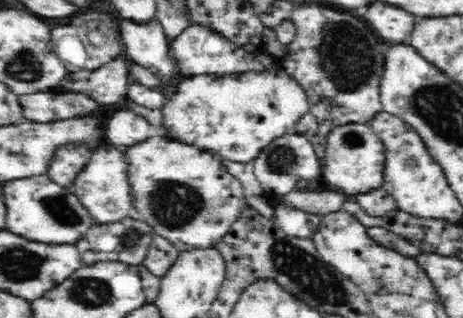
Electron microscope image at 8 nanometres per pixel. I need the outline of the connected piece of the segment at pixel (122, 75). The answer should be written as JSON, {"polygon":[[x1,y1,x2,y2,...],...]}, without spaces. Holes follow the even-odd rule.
{"polygon":[[117,58,94,71,70,72,59,82,57,90,86,95,98,105,114,105,126,99,131,80,126,62],[70,79,72,83,68,83]]}

